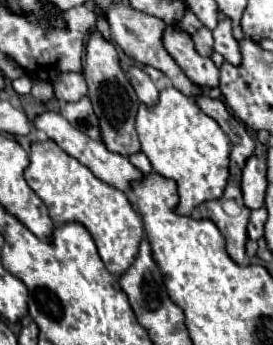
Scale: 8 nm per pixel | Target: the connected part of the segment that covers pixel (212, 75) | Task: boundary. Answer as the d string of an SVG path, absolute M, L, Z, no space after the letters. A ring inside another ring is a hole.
M168 26L164 32L164 48L176 60L176 64L184 70L192 84L202 86L206 90L218 86L218 68L210 58L202 58L192 38L180 26Z

